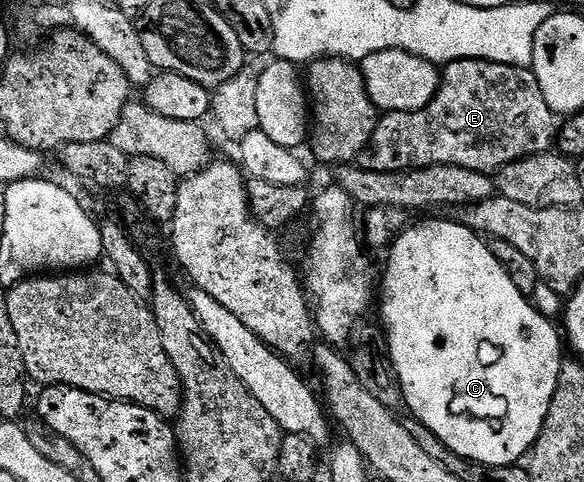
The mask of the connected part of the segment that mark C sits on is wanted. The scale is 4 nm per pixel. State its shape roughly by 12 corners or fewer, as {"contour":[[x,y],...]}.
{"contour":[[462,221],[390,243],[407,410],[513,466],[565,361],[556,323]]}

